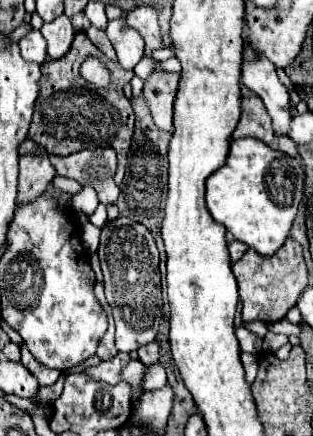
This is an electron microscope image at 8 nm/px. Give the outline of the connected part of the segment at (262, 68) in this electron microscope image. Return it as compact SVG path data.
M248 43L244 49L244 65L242 65L242 83L252 89L266 105L274 131L288 135L292 115L288 111L288 89L282 85L282 81L276 75L276 67L266 59L254 53Z

